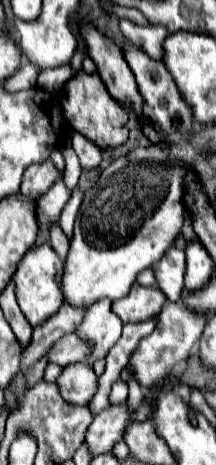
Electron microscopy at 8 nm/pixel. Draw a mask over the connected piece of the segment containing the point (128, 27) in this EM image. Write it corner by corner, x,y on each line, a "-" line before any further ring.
122,18
120,30
130,44
140,46
144,52
148,52
148,56
154,56
154,60
162,58
162,40
168,36
166,28
162,28
162,26
138,26
138,24

